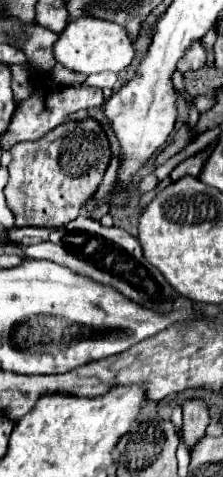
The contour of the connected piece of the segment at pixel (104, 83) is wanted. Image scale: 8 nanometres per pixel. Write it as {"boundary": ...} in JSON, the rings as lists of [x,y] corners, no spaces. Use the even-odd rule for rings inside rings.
{"boundary":[[[102,72],[102,74],[94,74],[86,78],[88,86],[96,86],[96,88],[112,88],[116,82],[116,74],[114,72]]]}

